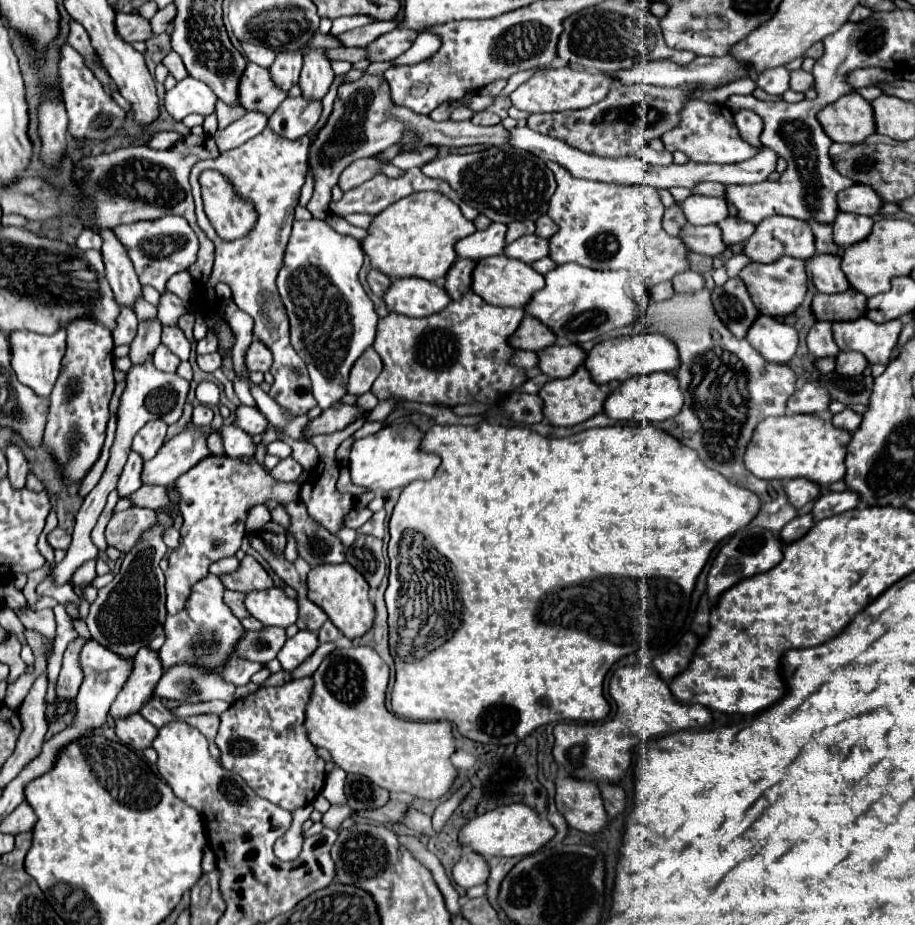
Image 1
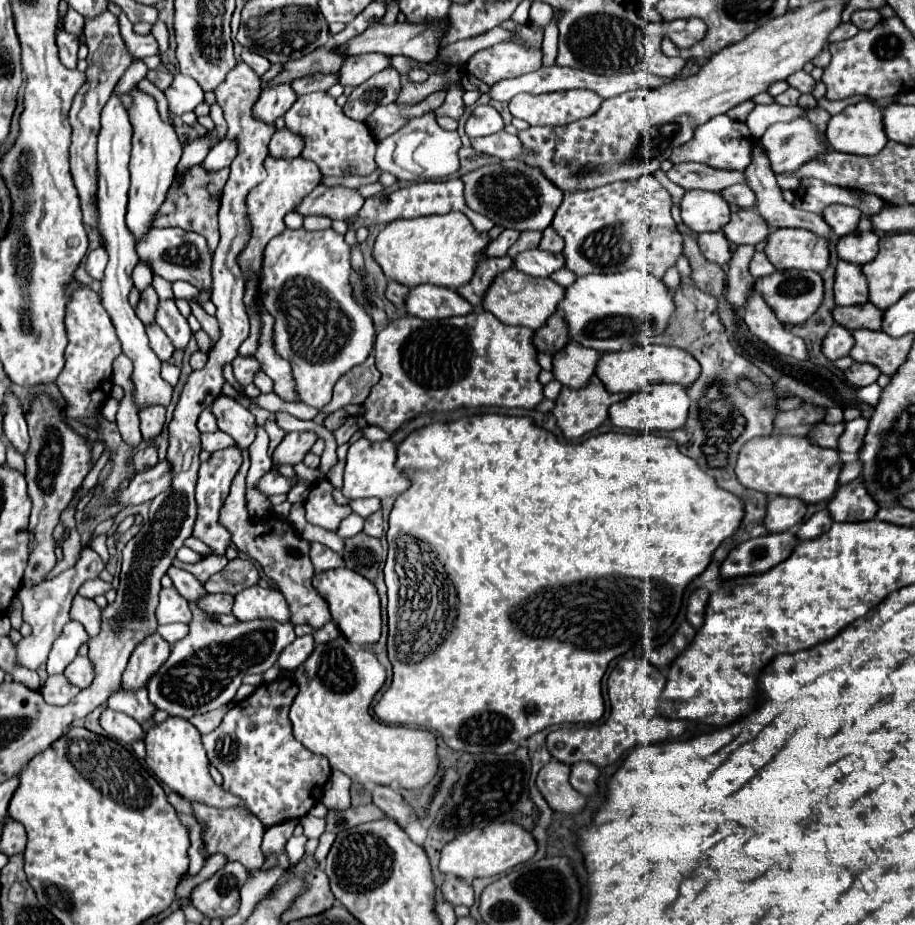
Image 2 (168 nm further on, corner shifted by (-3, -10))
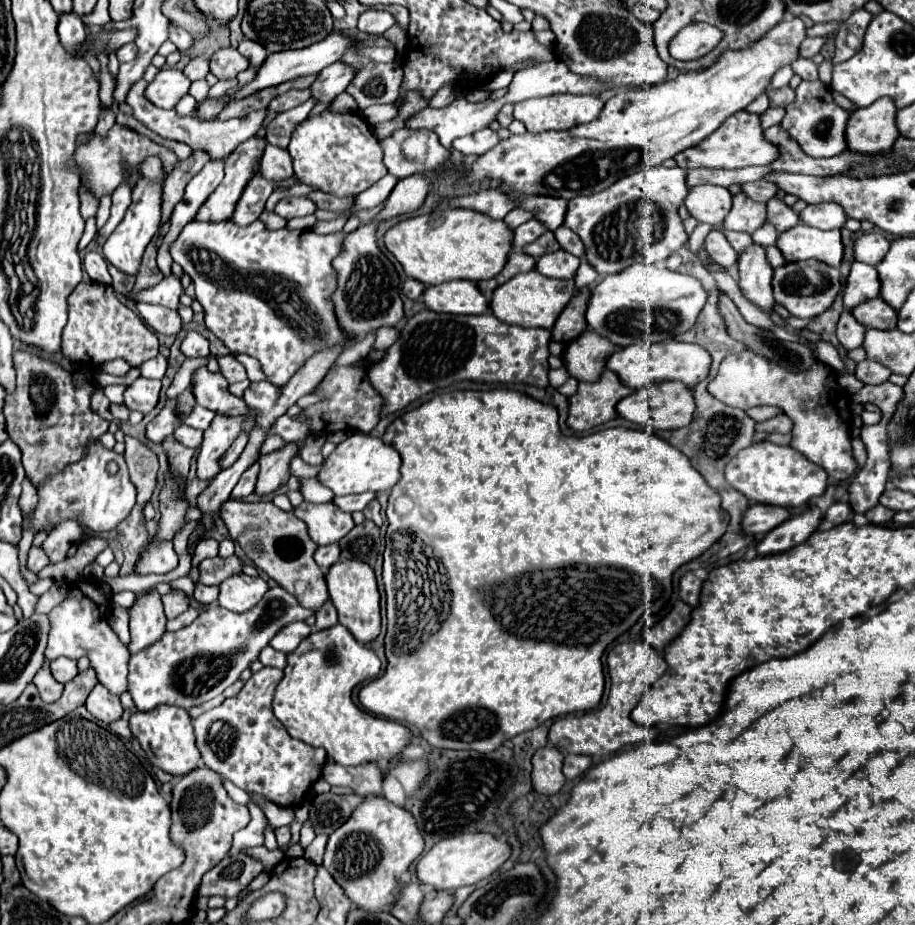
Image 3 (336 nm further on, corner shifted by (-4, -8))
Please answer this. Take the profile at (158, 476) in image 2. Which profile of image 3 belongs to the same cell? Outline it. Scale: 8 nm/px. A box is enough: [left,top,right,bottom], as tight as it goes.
[22,439,136,533]

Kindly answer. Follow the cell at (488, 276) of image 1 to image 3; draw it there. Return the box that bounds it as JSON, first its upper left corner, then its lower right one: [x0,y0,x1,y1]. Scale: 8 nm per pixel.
[490,271,574,329]

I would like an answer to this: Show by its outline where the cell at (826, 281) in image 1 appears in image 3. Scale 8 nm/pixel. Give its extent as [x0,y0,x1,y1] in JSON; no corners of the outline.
[844,261,880,309]

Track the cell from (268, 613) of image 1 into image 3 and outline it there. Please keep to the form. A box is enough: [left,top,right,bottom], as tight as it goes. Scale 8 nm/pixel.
[218,573,268,613]

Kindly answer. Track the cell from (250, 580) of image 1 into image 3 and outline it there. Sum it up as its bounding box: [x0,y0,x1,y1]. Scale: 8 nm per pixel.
[198,555,242,585]

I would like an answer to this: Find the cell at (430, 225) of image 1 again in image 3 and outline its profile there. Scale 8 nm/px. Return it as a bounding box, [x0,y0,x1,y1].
[384,209,514,285]

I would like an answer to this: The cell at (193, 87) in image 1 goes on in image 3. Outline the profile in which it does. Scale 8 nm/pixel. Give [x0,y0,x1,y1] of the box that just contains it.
[146,69,190,109]

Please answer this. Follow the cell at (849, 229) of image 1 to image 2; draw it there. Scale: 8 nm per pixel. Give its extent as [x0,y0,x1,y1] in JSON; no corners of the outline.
[835,231,879,265]

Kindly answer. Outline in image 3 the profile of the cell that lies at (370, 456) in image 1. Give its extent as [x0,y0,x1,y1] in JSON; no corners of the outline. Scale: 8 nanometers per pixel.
[316,433,400,495]

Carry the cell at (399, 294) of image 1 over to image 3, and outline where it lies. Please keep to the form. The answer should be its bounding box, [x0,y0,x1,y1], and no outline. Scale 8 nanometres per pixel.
[424,281,490,315]

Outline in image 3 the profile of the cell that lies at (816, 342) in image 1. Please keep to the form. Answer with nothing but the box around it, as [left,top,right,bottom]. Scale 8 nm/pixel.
[838,309,866,351]

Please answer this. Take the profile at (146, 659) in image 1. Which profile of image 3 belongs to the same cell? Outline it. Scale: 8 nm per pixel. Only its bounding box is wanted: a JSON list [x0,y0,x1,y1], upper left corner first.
[130,589,166,653]

